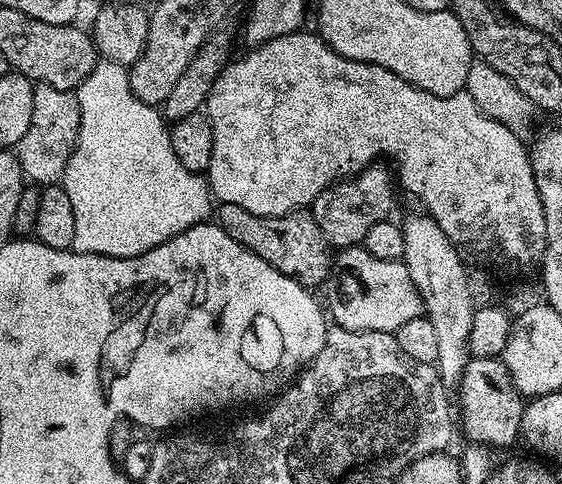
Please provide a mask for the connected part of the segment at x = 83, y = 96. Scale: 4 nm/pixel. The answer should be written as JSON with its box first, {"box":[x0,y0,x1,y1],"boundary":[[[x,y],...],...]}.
{"box":[60,59,215,258],"boundary":[[[98,59],[97,65],[91,70],[91,74],[87,74],[87,78],[83,78],[81,85],[76,88],[75,95],[79,102],[79,138],[75,150],[67,162],[67,170],[60,183],[67,194],[67,198],[71,198],[71,207],[75,209],[75,242],[72,251],[114,256],[115,258],[131,258],[167,242],[179,234],[183,234],[187,229],[194,228],[196,224],[206,223],[214,215],[215,197],[209,190],[208,179],[200,172],[187,170],[187,166],[183,166],[183,162],[179,162],[179,157],[171,146],[170,129],[167,127],[164,115],[154,105],[139,102],[139,98],[135,98],[135,94],[129,91],[129,69],[126,65]]]}

